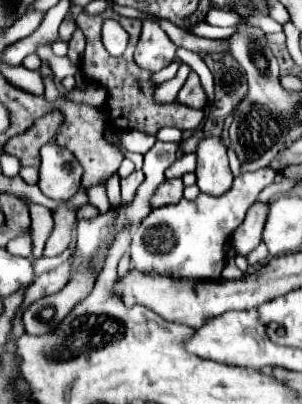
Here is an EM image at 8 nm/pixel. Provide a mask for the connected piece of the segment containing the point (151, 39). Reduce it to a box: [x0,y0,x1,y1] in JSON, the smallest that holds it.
[135,20,177,72]

